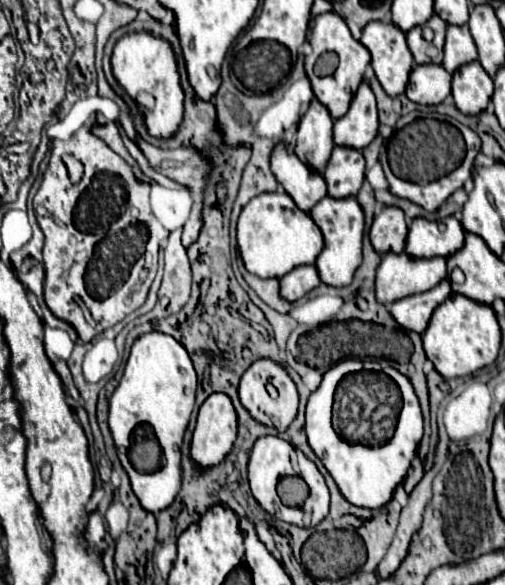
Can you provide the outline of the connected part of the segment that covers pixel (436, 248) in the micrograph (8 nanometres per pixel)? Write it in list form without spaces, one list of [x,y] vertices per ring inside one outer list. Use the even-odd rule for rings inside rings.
[[[455,216],[441,220],[413,218],[405,242],[405,252],[415,258],[451,256],[465,242],[465,230]]]

